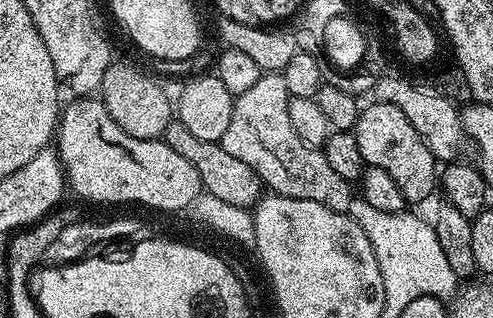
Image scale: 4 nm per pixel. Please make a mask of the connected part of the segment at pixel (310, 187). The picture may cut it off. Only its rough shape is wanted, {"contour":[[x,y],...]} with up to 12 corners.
{"contour":[[287,82],[234,99],[223,150],[270,193],[348,213],[350,181],[291,127]]}

